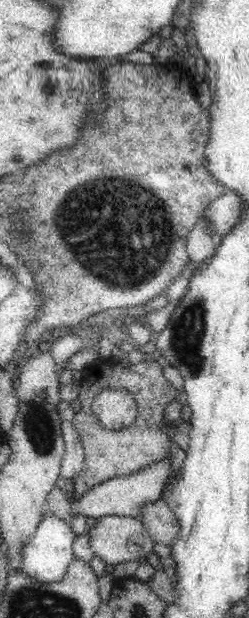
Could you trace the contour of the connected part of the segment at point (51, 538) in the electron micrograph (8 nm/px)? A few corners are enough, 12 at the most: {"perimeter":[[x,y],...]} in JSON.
{"perimeter":[[46,512],[21,557],[42,584],[61,582],[76,533]]}

